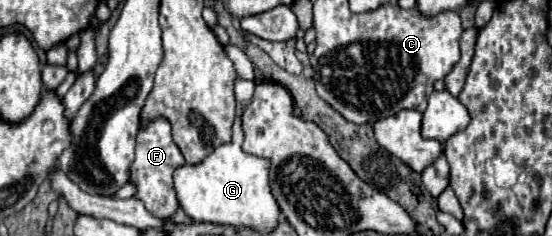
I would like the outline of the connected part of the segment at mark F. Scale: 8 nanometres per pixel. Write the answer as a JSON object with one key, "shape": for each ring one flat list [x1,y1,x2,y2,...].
{"shape":[[164,118,154,120,148,124,148,128,140,130,136,136,136,158,132,162,132,176,130,182,138,186,136,198,144,202,144,206,156,214,158,218,170,218,170,214,176,212,178,200,174,194,174,184,172,184,172,174,178,166,184,164,184,156,178,150,178,146,172,142,170,136,170,124]]}

